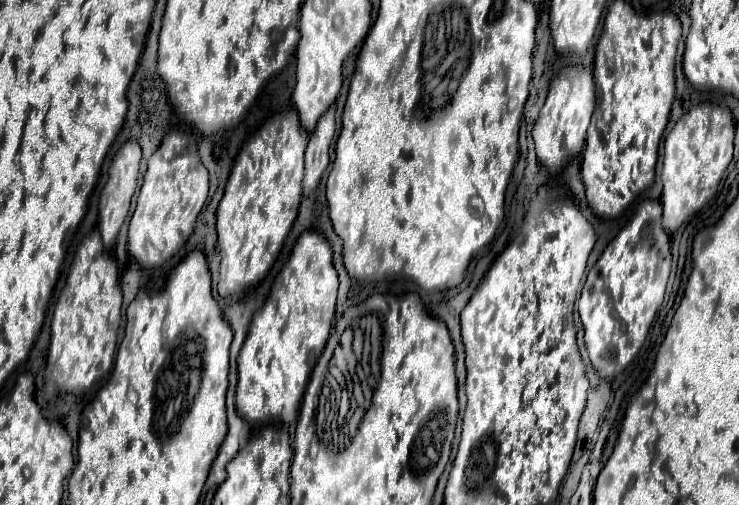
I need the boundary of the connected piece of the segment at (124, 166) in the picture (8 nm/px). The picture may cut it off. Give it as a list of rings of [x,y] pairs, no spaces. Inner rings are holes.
[[[128,140],[126,144],[122,144],[122,148],[116,152],[116,156],[110,162],[110,170],[108,170],[108,182],[100,194],[100,214],[98,214],[98,228],[102,234],[102,242],[106,246],[106,250],[112,250],[116,244],[116,236],[118,230],[130,210],[130,200],[132,194],[136,190],[136,180],[138,180],[138,164],[142,158],[142,148],[136,140]]]

